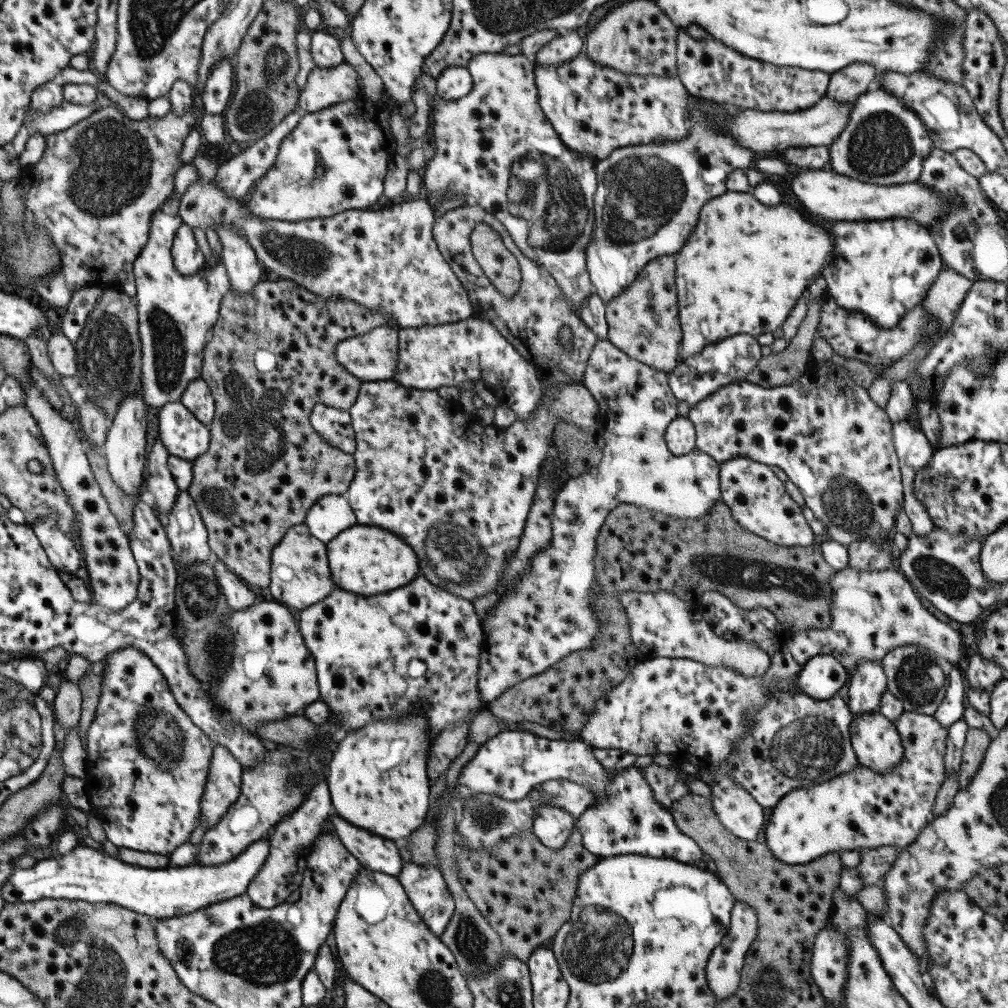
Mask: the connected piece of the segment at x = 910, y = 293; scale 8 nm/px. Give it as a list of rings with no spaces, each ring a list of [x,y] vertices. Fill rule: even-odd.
[[[891,217],[881,220],[836,221],[830,231],[833,236],[833,260],[825,264],[821,276],[825,280],[826,294],[848,313],[867,316],[879,328],[893,328],[911,308],[920,304],[927,289],[943,268],[940,254],[927,228],[913,219]]]

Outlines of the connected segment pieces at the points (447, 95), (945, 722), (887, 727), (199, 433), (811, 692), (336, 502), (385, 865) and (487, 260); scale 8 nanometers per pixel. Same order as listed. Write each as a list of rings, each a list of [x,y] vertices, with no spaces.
[[[466,67],[444,68],[435,79],[435,95],[445,100],[457,100],[465,96],[472,87],[472,78]]]
[[[954,666],[951,667],[947,675],[947,686],[943,693],[943,698],[938,702],[938,706],[931,714],[933,718],[947,728],[953,722],[961,719],[963,712],[963,671]]]
[[[878,712],[852,716],[849,740],[859,764],[877,774],[885,774],[901,762],[903,747],[898,732]]]
[[[170,402],[158,409],[157,436],[169,455],[192,461],[209,444],[207,426],[194,418],[180,402]]]
[[[815,655],[805,661],[793,679],[805,696],[813,699],[827,699],[836,695],[849,674],[831,655]]]
[[[324,495],[309,507],[304,523],[311,536],[327,544],[334,536],[355,525],[356,520],[343,495]]]
[[[334,811],[330,812],[328,818],[341,845],[361,867],[388,876],[399,875],[404,863],[401,861],[395,842],[369,835],[361,828],[351,826],[339,818]]]
[[[475,223],[469,235],[469,247],[473,258],[497,292],[507,298],[519,288],[518,262],[505,248],[497,231],[487,223]]]

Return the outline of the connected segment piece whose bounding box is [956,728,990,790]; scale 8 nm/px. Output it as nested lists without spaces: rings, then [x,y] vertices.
[[[979,728],[967,729],[960,758],[960,769],[956,772],[958,790],[965,788],[965,784],[969,784],[969,780],[977,772],[989,742],[990,739],[985,730],[979,730]]]

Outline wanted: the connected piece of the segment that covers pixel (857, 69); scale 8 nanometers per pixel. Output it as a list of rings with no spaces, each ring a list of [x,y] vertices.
[[[849,64],[830,74],[824,96],[829,96],[835,102],[853,102],[860,94],[873,87],[877,73],[869,64]]]

